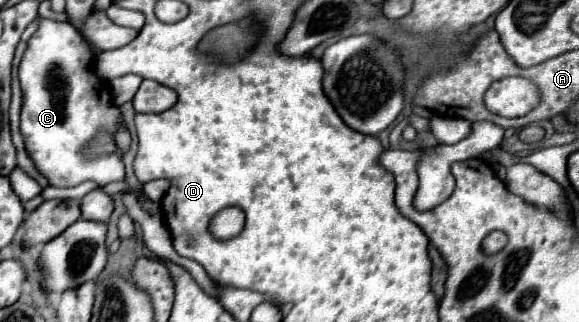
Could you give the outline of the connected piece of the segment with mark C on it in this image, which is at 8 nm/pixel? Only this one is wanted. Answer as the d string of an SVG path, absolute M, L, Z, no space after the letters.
M40 20L40 28L36 34L28 40L28 50L20 62L20 84L24 94L24 106L22 106L22 120L20 120L20 132L26 144L26 152L30 154L36 170L48 180L50 186L56 188L70 188L78 186L80 182L92 180L98 186L106 186L110 182L122 182L124 180L124 164L118 154L100 156L100 158L86 158L80 154L80 148L94 138L94 134L100 128L116 128L114 122L120 118L120 110L112 102L110 84L108 80L98 78L90 68L90 48L84 44L78 30L74 30L68 22L56 22L56 20Z

